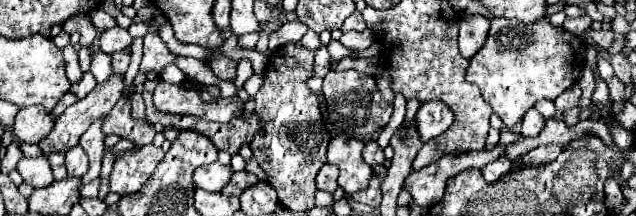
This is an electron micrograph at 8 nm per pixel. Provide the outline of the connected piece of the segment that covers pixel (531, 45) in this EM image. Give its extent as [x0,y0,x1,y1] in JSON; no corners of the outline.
[466,19,584,131]

